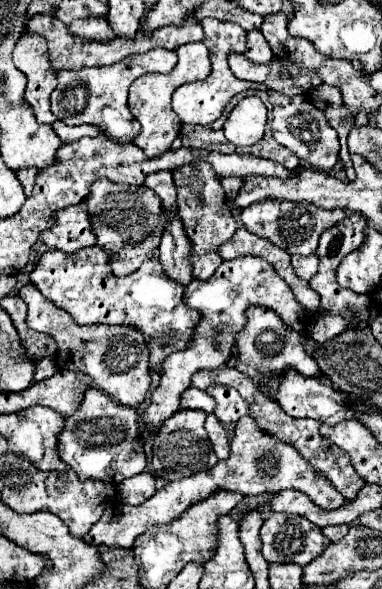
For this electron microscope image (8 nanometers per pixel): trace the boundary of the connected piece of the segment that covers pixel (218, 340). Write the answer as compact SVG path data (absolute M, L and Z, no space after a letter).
M254 256L224 260L208 280L192 278L190 284L186 286L184 302L200 312L200 322L194 328L190 346L186 350L170 354L162 362L158 386L152 392L152 398L142 412L142 424L144 424L144 434L140 440L142 444L146 444L152 432L156 432L164 424L164 420L168 420L178 410L180 396L192 384L194 372L218 370L226 366L226 362L230 360L234 340L240 328L246 326L246 310L250 306L266 306L274 310L288 328L292 322L298 322L298 318L304 316L304 310L296 302L290 286L274 272L274 268L266 260L258 260Z

